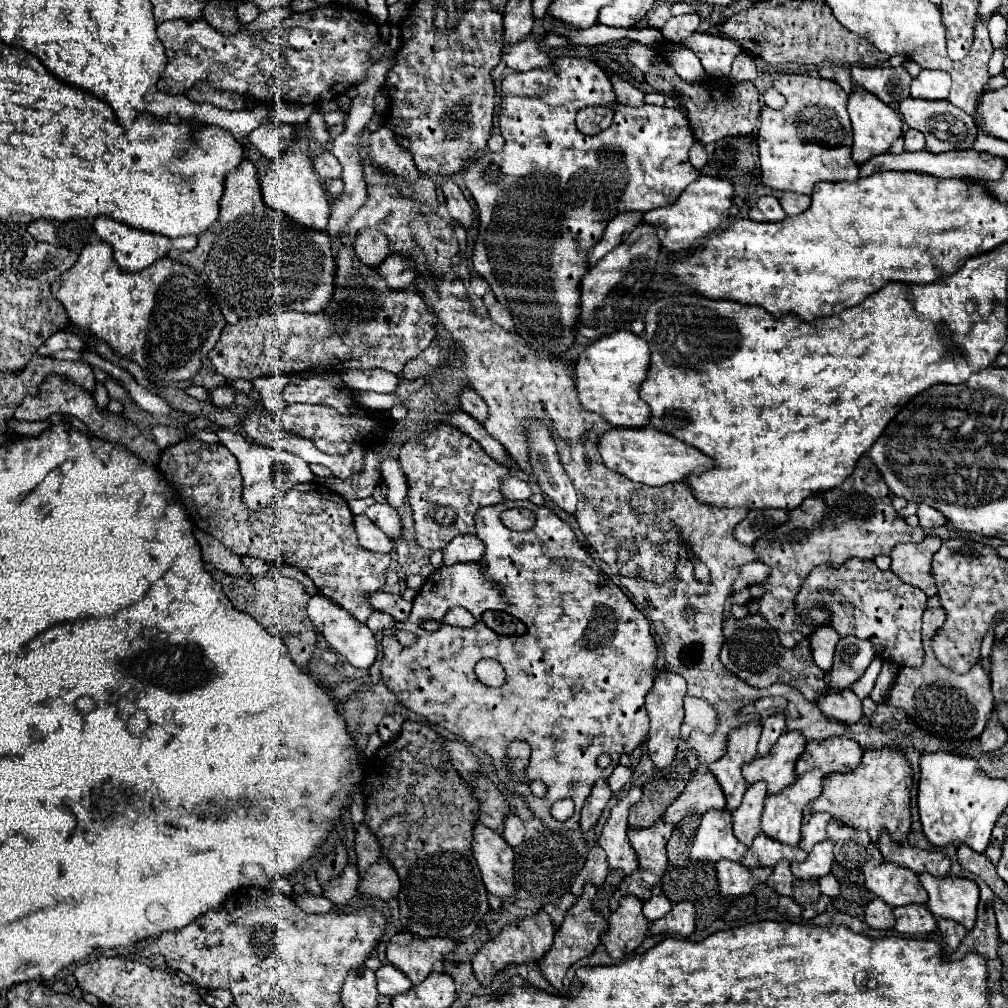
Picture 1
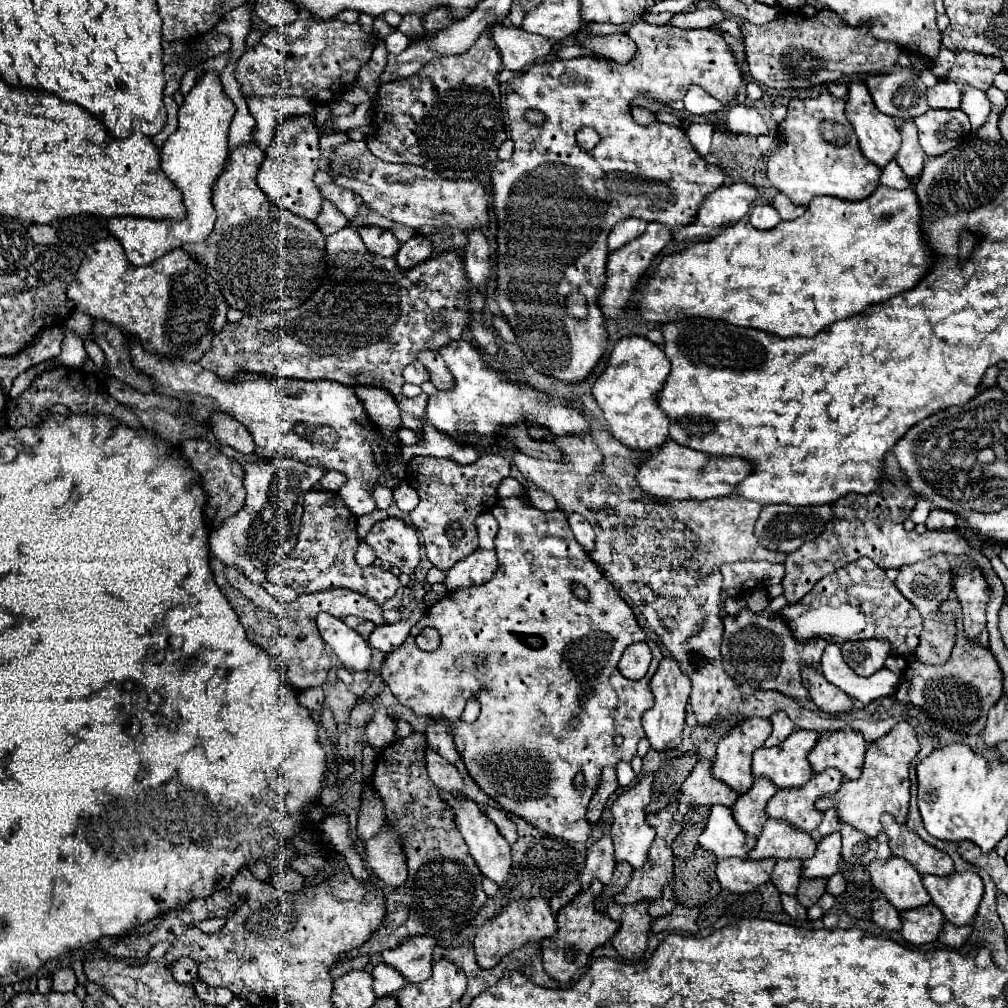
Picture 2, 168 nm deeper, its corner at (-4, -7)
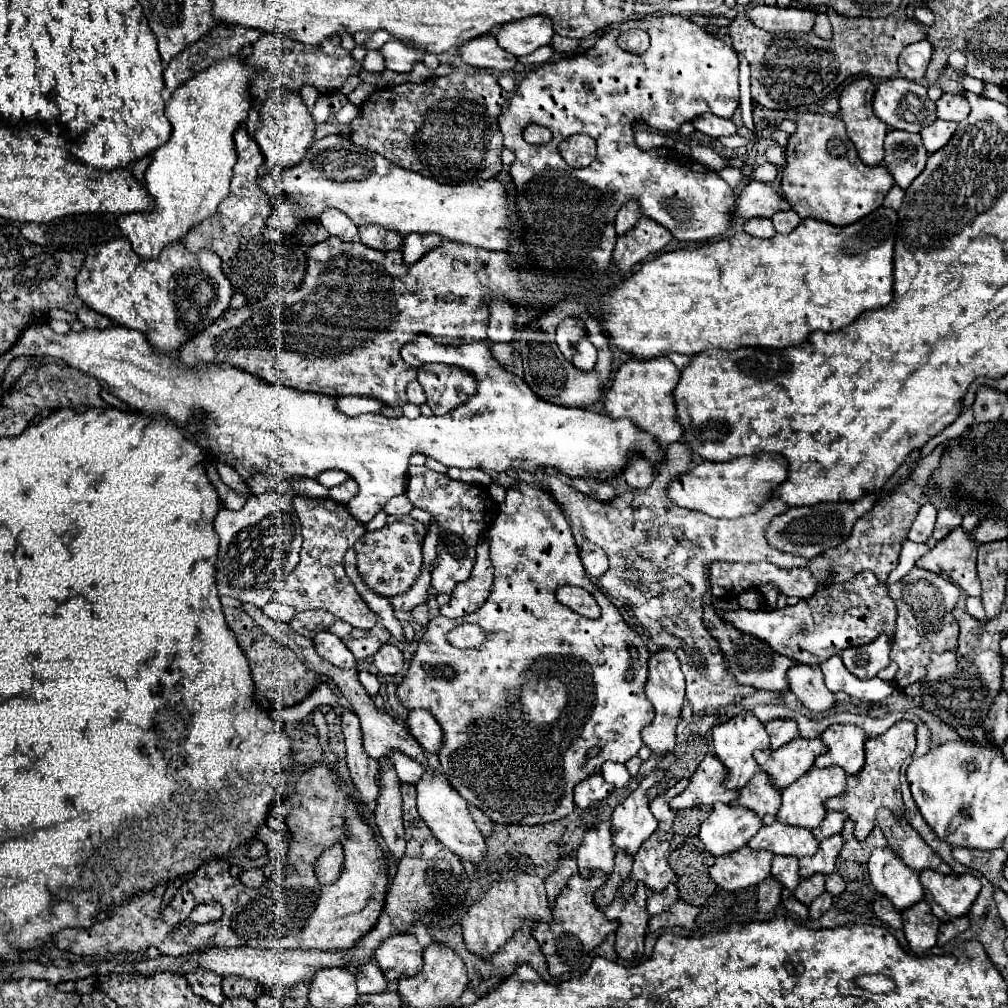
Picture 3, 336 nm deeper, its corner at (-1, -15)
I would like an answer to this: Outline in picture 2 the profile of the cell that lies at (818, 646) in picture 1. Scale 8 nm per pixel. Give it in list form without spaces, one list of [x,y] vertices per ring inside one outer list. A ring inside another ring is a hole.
[[[829,643],[825,647],[821,657],[821,671],[829,683],[845,691],[849,697],[859,699],[863,705],[879,697],[895,695],[899,687],[899,677],[887,667],[879,669],[873,677],[859,677],[851,667],[847,667],[837,643]]]

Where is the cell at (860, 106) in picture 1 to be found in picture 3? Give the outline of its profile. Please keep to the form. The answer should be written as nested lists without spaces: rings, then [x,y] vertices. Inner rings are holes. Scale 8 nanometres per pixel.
[[[862,77],[862,79],[854,79],[840,93],[840,99],[838,99],[840,101],[840,117],[846,123],[846,133],[852,139],[852,143],[856,145],[860,159],[866,165],[870,165],[870,167],[882,165],[884,155],[886,155],[886,151],[884,151],[884,137],[888,133],[888,127],[874,115],[874,111],[870,107],[870,99],[874,97],[874,91],[876,91],[874,83],[870,79],[866,79],[866,77]]]

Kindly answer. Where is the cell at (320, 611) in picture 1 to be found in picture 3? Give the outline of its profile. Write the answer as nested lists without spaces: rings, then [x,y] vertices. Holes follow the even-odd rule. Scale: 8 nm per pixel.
[[[320,631],[316,633],[314,637],[314,647],[316,647],[316,653],[330,661],[332,665],[340,667],[340,669],[352,669],[356,665],[356,659],[354,655],[350,653],[350,649],[344,645],[344,641],[334,635],[334,633],[328,633],[328,631]]]

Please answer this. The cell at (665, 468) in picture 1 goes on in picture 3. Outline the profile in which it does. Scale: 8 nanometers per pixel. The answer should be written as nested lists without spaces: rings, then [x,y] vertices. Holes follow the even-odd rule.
[[[762,453],[754,457],[736,457],[726,463],[702,461],[692,465],[686,473],[668,483],[666,495],[672,503],[684,509],[702,511],[710,517],[742,517],[748,511],[756,511],[778,483],[786,479],[786,461],[774,453]]]

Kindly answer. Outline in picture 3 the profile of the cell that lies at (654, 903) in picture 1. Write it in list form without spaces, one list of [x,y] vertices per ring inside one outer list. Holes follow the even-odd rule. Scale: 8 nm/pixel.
[[[670,883],[670,887],[666,887],[666,891],[662,891],[662,893],[650,893],[646,911],[650,917],[660,915],[660,913],[668,911],[676,903],[676,899],[678,899],[678,889],[674,883]]]

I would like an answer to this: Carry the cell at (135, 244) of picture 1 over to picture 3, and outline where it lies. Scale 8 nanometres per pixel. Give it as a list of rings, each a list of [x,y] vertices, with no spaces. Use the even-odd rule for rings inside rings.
[[[230,57],[182,83],[178,91],[174,91],[172,99],[166,103],[166,117],[172,123],[172,135],[166,145],[154,151],[154,161],[144,173],[144,183],[148,187],[148,193],[156,201],[156,209],[152,213],[130,213],[118,217],[118,227],[122,235],[130,241],[134,253],[142,259],[156,259],[164,247],[182,241],[192,227],[214,215],[218,203],[228,195],[232,167],[236,163],[234,131],[246,121],[250,109],[250,101],[246,95],[246,89],[250,87],[250,75],[254,75],[254,69],[248,67],[246,61]]]

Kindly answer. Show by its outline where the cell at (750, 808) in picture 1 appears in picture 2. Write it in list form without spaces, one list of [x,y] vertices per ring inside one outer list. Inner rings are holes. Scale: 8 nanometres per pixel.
[[[755,779],[753,787],[733,803],[731,811],[747,835],[761,835],[761,827],[767,821],[765,805],[777,793],[777,787],[769,779]]]

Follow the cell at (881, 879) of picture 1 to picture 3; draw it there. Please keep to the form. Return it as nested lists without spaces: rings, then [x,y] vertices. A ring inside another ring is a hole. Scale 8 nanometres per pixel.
[[[874,849],[868,859],[870,881],[876,891],[892,901],[898,911],[924,899],[918,873],[910,871],[890,849]]]

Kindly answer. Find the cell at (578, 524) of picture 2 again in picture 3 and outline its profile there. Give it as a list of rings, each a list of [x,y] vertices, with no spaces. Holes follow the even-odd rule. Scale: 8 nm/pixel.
[[[584,539],[580,545],[580,559],[590,577],[600,577],[602,573],[606,573],[606,567],[608,567],[606,553],[588,539]]]

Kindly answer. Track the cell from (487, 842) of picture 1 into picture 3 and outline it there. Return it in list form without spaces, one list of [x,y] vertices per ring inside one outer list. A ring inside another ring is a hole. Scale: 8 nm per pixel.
[[[426,771],[420,777],[420,781],[416,783],[416,791],[418,791],[418,813],[432,829],[432,833],[442,841],[442,845],[448,847],[452,853],[460,855],[462,859],[480,865],[488,855],[488,847],[468,811],[468,803],[460,797],[460,793],[450,787],[444,775],[436,775],[432,771]]]

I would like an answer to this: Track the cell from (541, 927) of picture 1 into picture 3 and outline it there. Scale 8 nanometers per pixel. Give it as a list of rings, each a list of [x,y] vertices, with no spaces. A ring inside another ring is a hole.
[[[510,861],[506,871],[502,873],[500,883],[492,885],[490,891],[476,901],[470,911],[462,919],[464,929],[464,941],[466,949],[474,955],[480,955],[482,959],[490,959],[494,953],[498,953],[506,941],[520,929],[526,921],[530,923],[550,923],[552,911],[546,901],[546,889],[544,881],[538,879],[538,875],[526,875],[518,869],[516,861]]]

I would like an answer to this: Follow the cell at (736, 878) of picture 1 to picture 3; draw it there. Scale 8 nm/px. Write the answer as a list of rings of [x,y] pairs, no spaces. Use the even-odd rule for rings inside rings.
[[[742,847],[734,855],[726,855],[716,859],[710,867],[710,877],[724,891],[738,891],[770,877],[774,855],[766,851],[750,851],[750,847]]]

